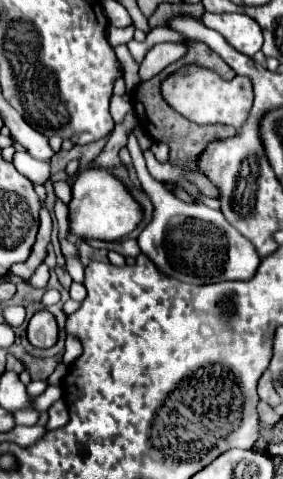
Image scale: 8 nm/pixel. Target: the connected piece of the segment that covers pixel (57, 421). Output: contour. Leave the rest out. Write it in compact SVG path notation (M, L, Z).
M60 399L60 401L56 401L50 409L48 409L48 415L50 415L50 419L48 419L48 425L46 425L46 429L58 429L58 427L64 427L66 423L68 423L68 407L66 407L66 403Z

